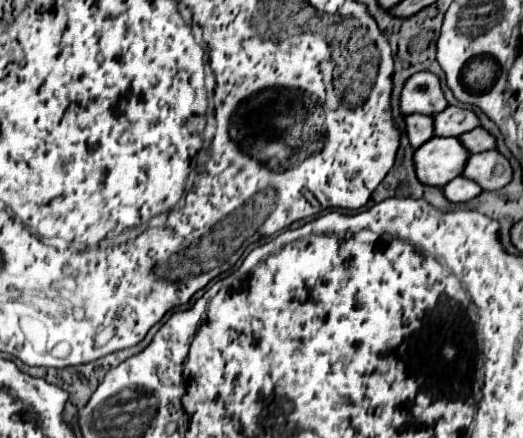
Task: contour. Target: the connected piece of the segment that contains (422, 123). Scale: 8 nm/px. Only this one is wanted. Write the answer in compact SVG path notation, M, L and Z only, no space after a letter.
M407 115L405 133L411 147L417 149L417 145L423 145L423 141L429 141L429 137L433 137L433 121L429 121L427 115Z

